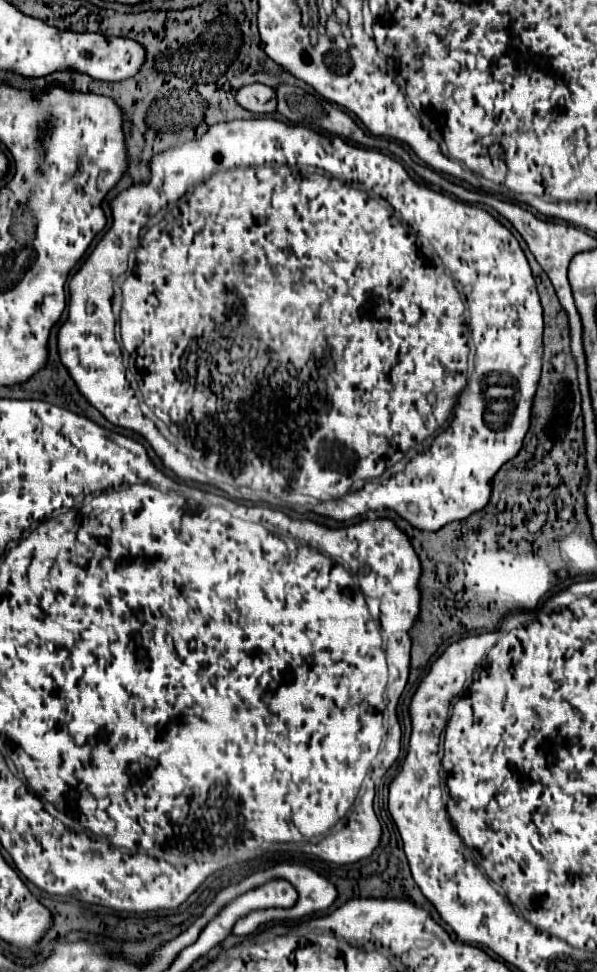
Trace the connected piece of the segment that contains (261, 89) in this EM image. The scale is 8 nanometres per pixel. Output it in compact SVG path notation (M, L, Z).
M248 84L236 92L236 102L254 114L272 114L276 110L274 88L264 84Z

